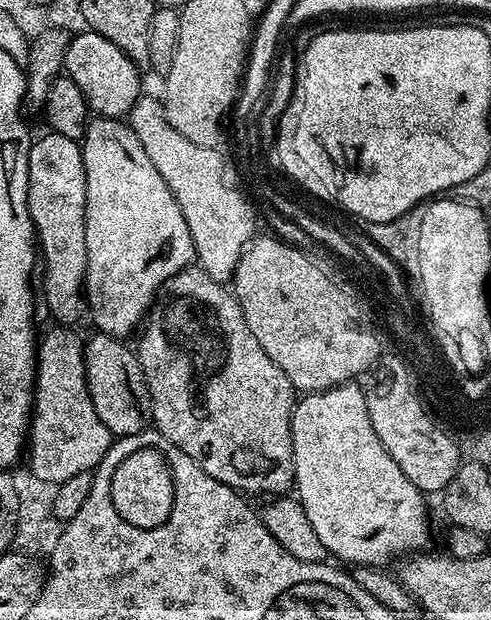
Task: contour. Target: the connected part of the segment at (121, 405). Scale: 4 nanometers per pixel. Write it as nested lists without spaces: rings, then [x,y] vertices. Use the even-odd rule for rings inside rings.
[[[95,332],[92,335],[91,339],[86,339],[83,355],[89,396],[93,400],[93,408],[97,408],[97,416],[101,416],[101,424],[105,424],[113,436],[121,438],[142,434],[152,425],[151,397],[138,353],[132,347],[130,350],[124,339],[115,338],[112,334]]]

